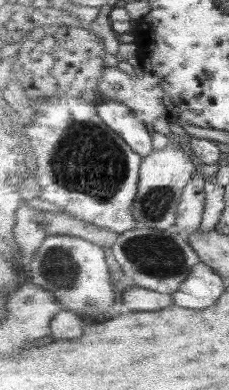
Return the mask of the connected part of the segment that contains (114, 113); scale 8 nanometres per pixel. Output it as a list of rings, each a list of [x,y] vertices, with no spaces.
[[[104,100],[97,104],[101,119],[109,125],[139,155],[148,157],[153,153],[151,128],[141,123],[122,101]]]

